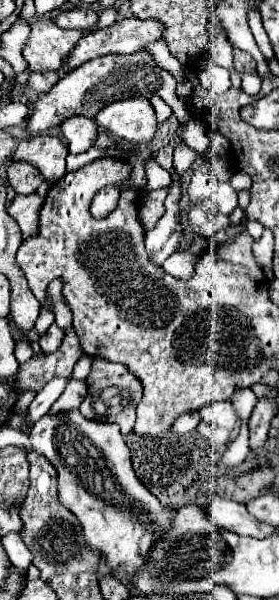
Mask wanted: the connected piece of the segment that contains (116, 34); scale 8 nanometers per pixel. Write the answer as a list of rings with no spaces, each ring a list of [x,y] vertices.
[[[130,17],[130,19],[120,19],[116,21],[114,25],[106,27],[106,29],[96,29],[96,31],[90,31],[88,35],[84,35],[78,45],[74,47],[74,51],[70,53],[70,57],[64,61],[64,71],[70,71],[70,69],[76,69],[78,65],[90,61],[90,59],[96,59],[96,57],[102,57],[102,55],[110,55],[110,53],[138,53],[142,49],[146,49],[146,45],[150,45],[150,41],[158,41],[158,39],[164,39],[164,33],[162,33],[162,25],[160,21],[154,21],[154,19],[136,19],[136,17]]]

